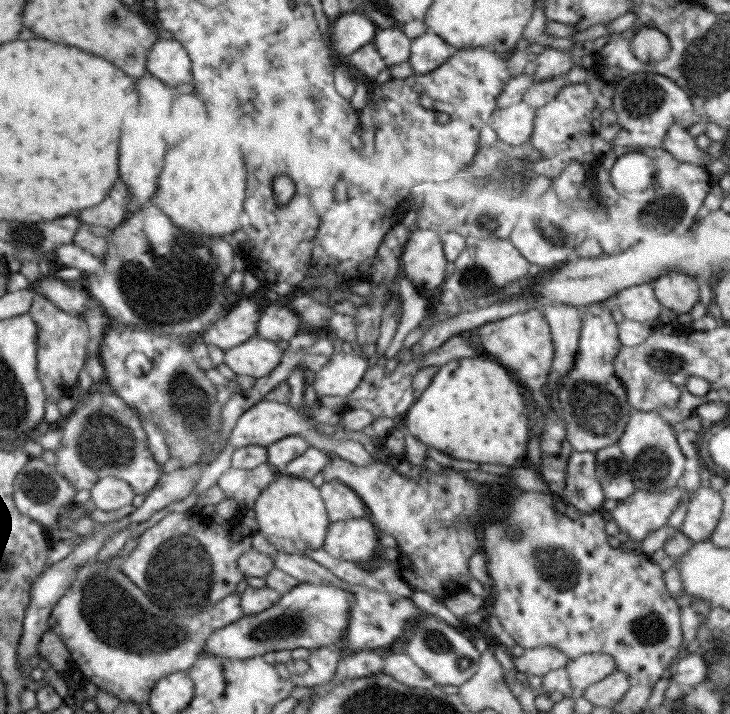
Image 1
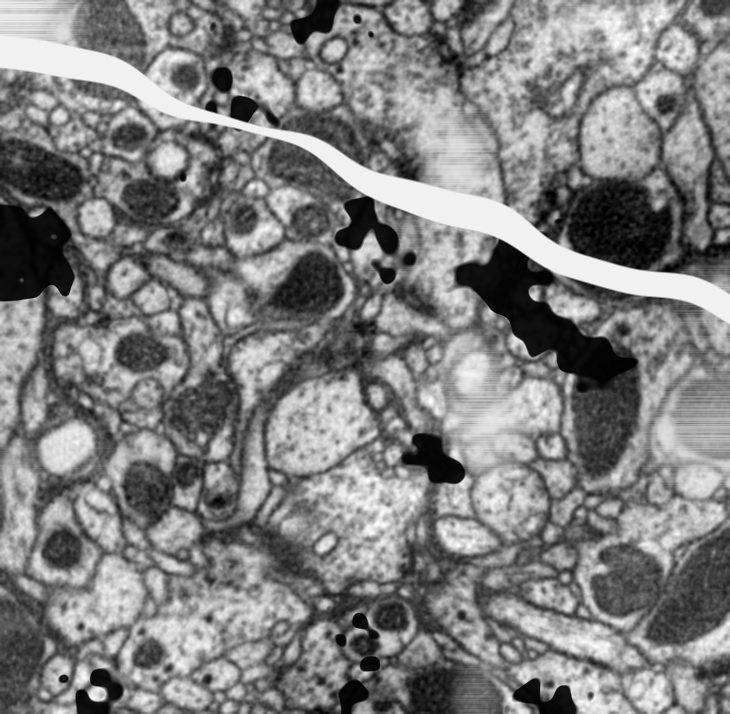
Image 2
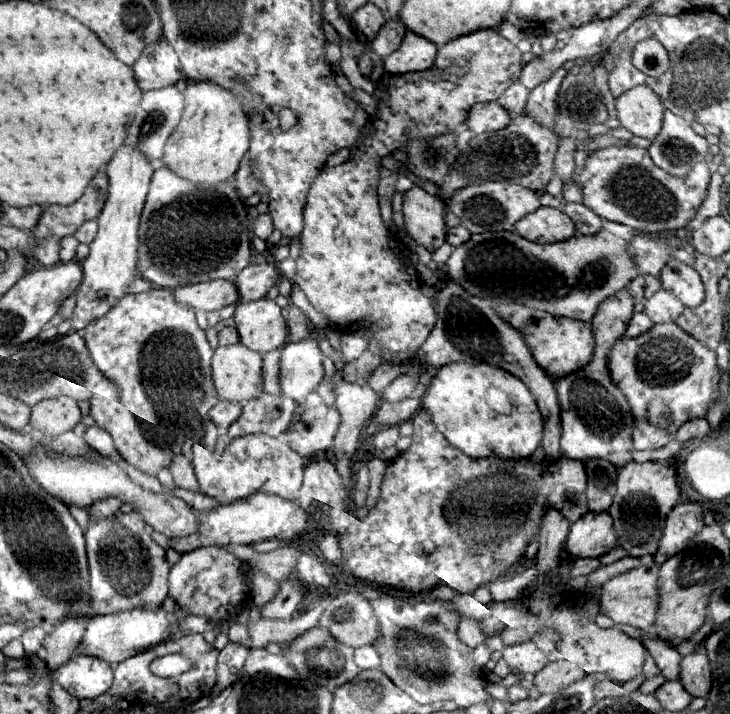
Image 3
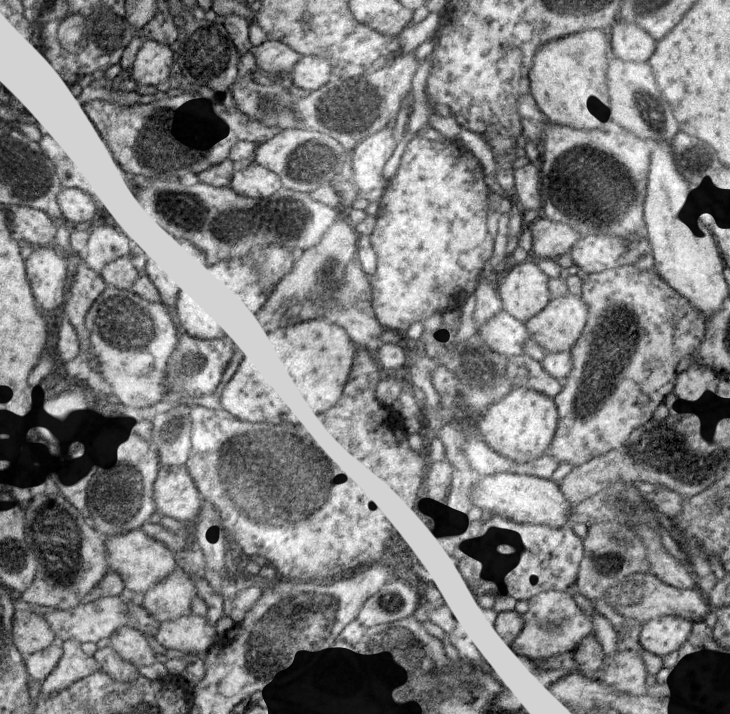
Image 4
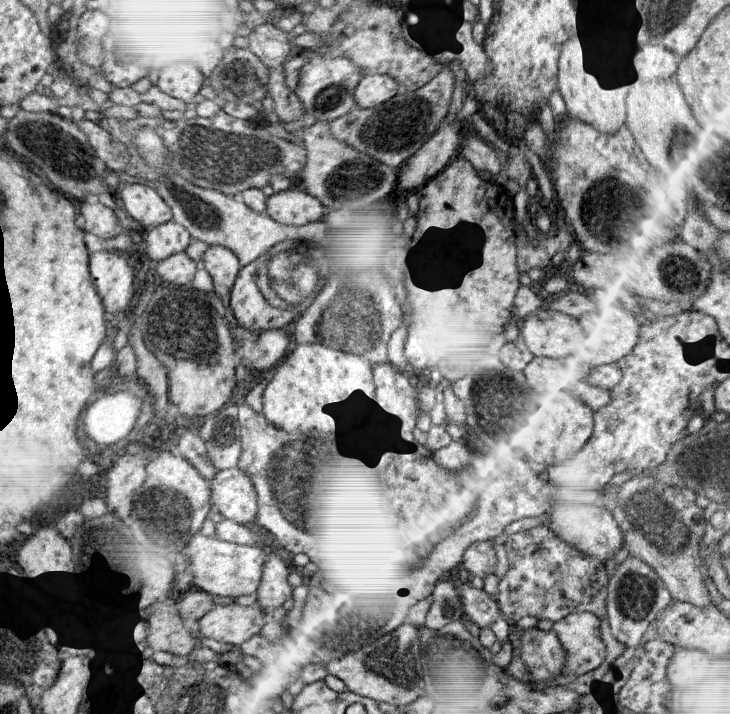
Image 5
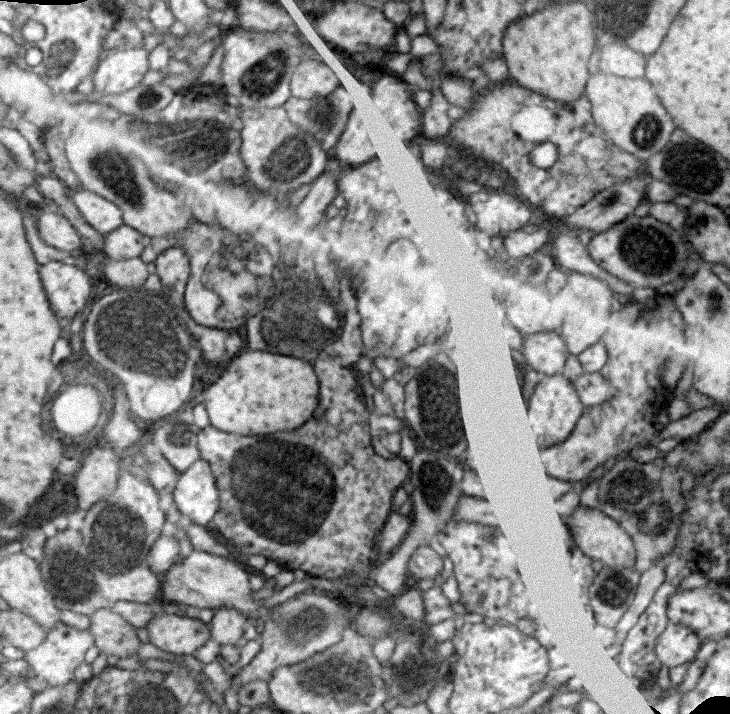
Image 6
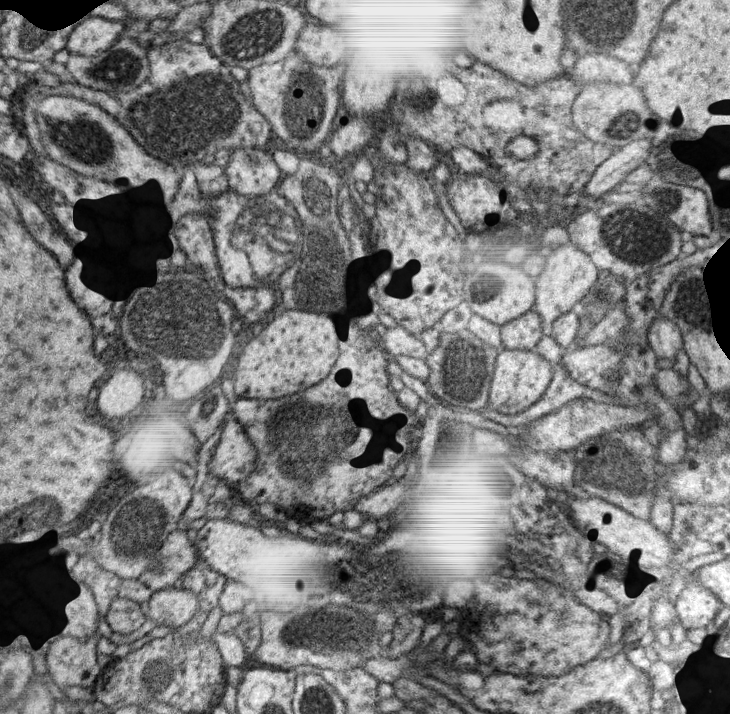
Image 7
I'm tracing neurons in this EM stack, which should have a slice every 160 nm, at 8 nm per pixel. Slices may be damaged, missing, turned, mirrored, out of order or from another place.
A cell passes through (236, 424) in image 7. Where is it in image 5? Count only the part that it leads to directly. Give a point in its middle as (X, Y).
(236, 497)

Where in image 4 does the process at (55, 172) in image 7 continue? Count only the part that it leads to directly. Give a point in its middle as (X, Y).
(77, 206)

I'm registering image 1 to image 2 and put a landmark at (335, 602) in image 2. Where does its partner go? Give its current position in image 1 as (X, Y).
(478, 619)

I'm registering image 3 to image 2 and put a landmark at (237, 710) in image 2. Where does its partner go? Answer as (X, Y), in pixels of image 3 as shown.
(496, 697)

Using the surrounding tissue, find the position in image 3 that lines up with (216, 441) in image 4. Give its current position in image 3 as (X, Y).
(553, 481)

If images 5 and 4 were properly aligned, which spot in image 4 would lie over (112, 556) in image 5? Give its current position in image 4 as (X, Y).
(69, 553)

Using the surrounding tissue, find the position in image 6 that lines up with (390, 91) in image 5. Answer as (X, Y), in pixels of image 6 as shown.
(317, 79)

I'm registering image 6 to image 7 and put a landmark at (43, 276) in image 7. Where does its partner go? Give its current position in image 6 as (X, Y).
(21, 270)

